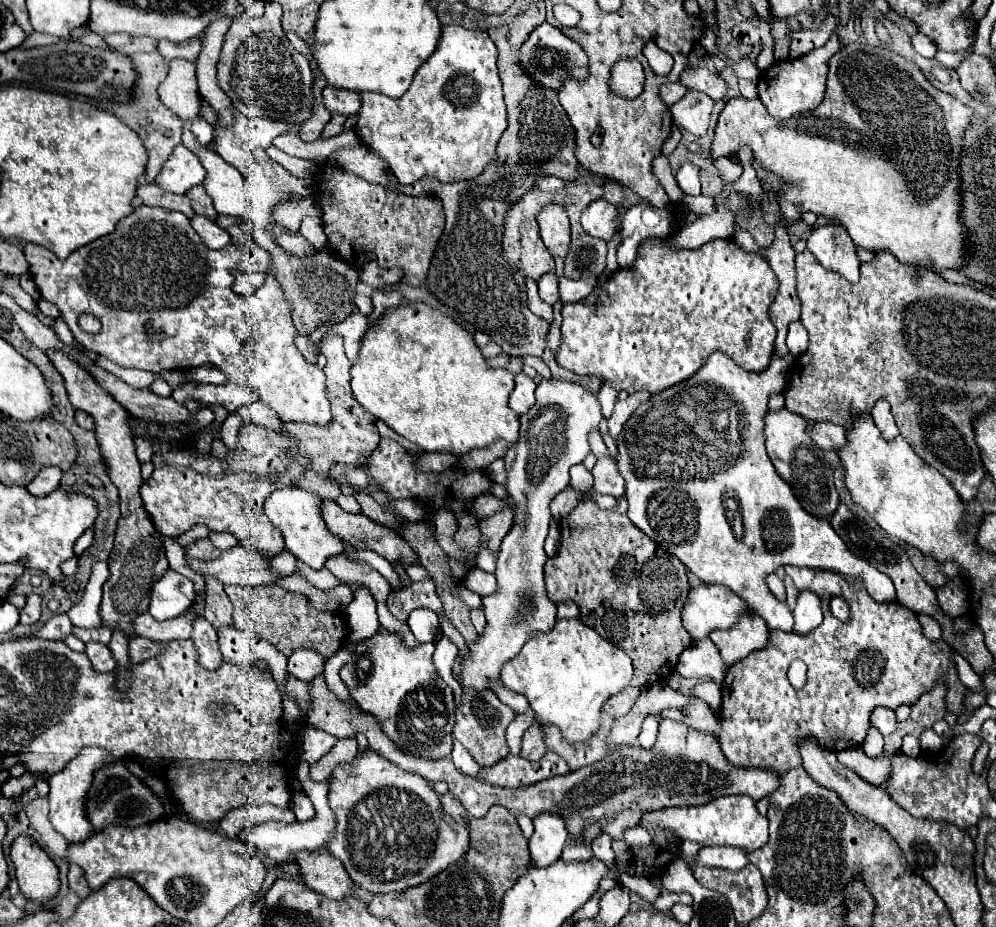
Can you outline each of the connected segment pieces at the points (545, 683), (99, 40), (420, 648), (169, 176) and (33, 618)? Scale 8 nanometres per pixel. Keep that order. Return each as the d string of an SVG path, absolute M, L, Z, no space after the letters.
M557 619L555 627L549 633L535 633L523 645L521 653L513 657L501 671L501 679L505 687L525 695L529 705L535 709L537 719L547 719L547 725L559 727L569 743L585 741L593 733L597 733L603 703L613 693L625 689L631 677L633 677L631 659L619 647L605 641L599 633L595 633L589 625L585 625L581 619Z
M89 32L86 35L80 37L79 42L83 45L87 45L90 47L99 47L101 49L105 49L105 48L111 48L104 40L101 36L93 33L93 32Z
M379 629L355 645L351 661L339 671L355 703L383 723L391 741L407 749L407 753L427 759L439 759L451 753L455 723L453 691L439 677L433 665L433 651L433 643L421 643L409 649L401 635Z
M177 145L171 157L165 161L155 183L169 193L187 193L191 187L205 179L205 169L199 157L185 145Z
M37 593L27 595L27 605L21 609L21 625L33 625L41 617L41 597Z

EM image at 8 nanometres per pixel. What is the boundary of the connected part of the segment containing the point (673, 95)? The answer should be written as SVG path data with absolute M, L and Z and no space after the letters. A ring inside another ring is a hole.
M677 81L677 83L665 83L659 87L659 97L671 107L673 103L677 103L683 95L687 93L687 89L683 89L683 85Z

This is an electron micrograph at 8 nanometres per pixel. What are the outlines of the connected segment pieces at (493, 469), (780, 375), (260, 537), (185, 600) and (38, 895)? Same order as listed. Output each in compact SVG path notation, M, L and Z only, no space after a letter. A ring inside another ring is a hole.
M503 458L496 459L493 463L491 463L491 465L487 468L487 473L489 473L493 482L505 484L507 473Z
M711 353L705 365L683 383L655 393L639 405L629 417L627 425L617 437L617 469L625 479L625 497L629 503L627 517L631 523L651 537L663 551L675 555L689 571L693 571L703 583L719 583L737 593L745 603L765 620L767 629L793 631L791 609L779 601L765 583L765 577L781 565L831 569L841 573L847 581L859 581L865 591L879 603L895 601L893 581L881 571L873 569L865 559L855 557L843 539L833 531L825 519L811 517L795 499L789 485L775 473L773 463L765 451L763 417L767 413L767 401L775 393L783 393L789 385L790 366L795 358L771 357L765 371L753 373L739 367L735 361L727 361L725 353ZM669 473L713 473L707 479L673 479ZM725 497L737 497L737 509L731 511Z
M243 423L239 429L239 447L235 451L227 451L225 459L213 457L213 453L199 453L191 443L187 441L155 441L155 453L153 453L153 465L155 473L149 481L141 485L141 499L143 507L155 521L155 527L167 535L167 537L179 537L185 531L189 531L195 525L207 525L215 533L231 533L239 539L241 545L247 545L259 553L277 555L285 549L285 541L281 531L267 519L263 511L263 503L267 495L271 495L275 489L293 487L295 481L299 481L309 471L309 457L295 451L295 437L287 437L287 433L281 429L267 429L255 423Z
M167 569L165 575L153 585L151 603L147 611L157 621L165 621L185 615L193 603L195 603L193 583L187 577L179 575L177 571Z
M19 835L11 845L11 859L21 893L37 903L47 903L59 891L59 869L39 843Z

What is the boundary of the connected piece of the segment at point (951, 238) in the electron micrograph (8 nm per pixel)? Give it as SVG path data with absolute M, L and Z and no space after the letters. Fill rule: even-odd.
M851 43L845 45L829 63L829 79L827 79L827 91L825 91L825 99L821 103L821 107L807 111L807 113L797 113L787 121L777 121L773 119L767 109L759 100L745 99L745 97L731 97L723 111L719 113L719 123L715 127L715 139L711 143L711 153L709 157L714 161L718 157L729 157L729 155L737 155L737 151L743 145L749 145L753 149L753 157L769 171L777 173L779 177L783 177L785 181L793 183L795 193L775 193L781 205L781 211L787 219L799 219L801 213L805 211L813 211L815 215L829 215L841 221L841 225L849 231L853 243L861 249L869 249L869 251L889 251L893 253L901 263L907 265L915 265L915 267L925 267L931 269L933 273L941 273L943 269L961 269L967 261L967 229L961 223L961 211L963 211L963 199L961 199L961 175L959 175L959 167L961 167L961 153L963 153L963 133L965 129L971 125L971 121L975 119L973 109L969 109L967 105L963 105L959 99L955 99L953 95L947 95L943 91L939 91L937 87L933 87L927 77L923 75L923 71L909 59L903 59L903 55L893 53L893 49L889 47L865 47L859 43Z

